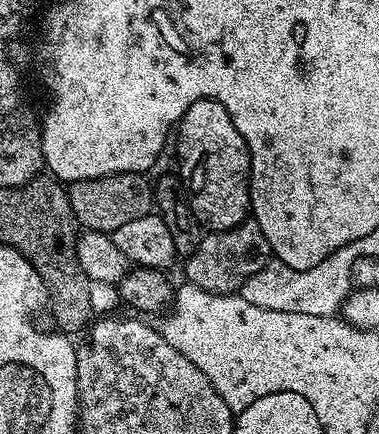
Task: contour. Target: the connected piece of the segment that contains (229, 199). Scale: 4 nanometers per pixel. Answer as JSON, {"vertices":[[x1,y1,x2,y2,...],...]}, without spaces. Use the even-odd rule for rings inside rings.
{"vertices":[[196,98,193,106,185,110,177,125,179,132,179,169,177,175,185,189,185,195,193,214,207,232,224,232,248,219,251,207,251,155,247,153,247,143,237,134,229,110,221,102]]}

